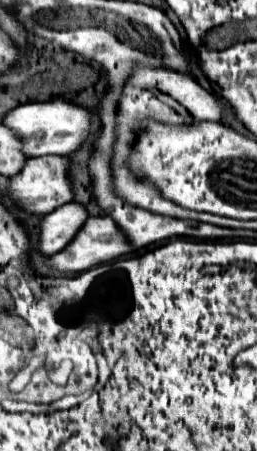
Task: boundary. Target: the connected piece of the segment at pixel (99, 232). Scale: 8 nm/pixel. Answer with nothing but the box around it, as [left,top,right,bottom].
[47,216,127,272]

